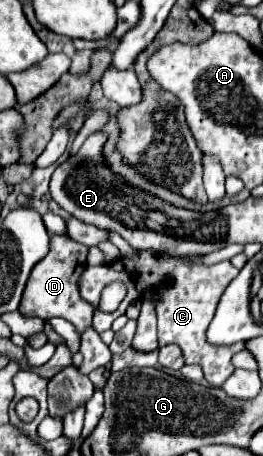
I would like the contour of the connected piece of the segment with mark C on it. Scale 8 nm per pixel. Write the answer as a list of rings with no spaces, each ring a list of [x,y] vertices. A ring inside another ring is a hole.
[[[141,251],[141,257],[137,261],[131,259],[119,259],[109,265],[97,265],[97,267],[87,267],[79,279],[79,289],[83,299],[87,299],[93,307],[99,305],[101,291],[113,283],[113,281],[123,281],[127,285],[127,295],[121,301],[121,305],[113,313],[105,311],[95,311],[93,317],[93,329],[97,333],[103,333],[111,329],[111,323],[115,317],[123,315],[125,309],[143,297],[145,291],[153,291],[155,303],[157,303],[157,319],[159,319],[159,347],[175,343],[181,347],[185,363],[197,363],[205,371],[205,379],[213,383],[215,387],[221,387],[225,379],[229,379],[235,371],[231,357],[237,351],[243,351],[245,343],[235,343],[235,345],[213,345],[207,341],[207,327],[215,315],[217,301],[223,295],[225,287],[239,275],[239,269],[233,267],[229,261],[221,261],[213,267],[205,265],[185,265],[179,261],[179,257],[169,257],[169,255],[157,255],[151,251]],[[159,285],[159,291],[155,291]]]

